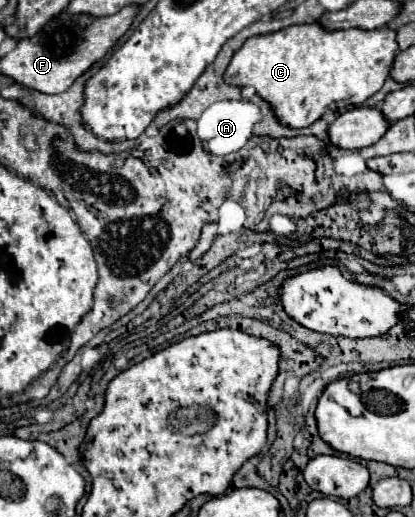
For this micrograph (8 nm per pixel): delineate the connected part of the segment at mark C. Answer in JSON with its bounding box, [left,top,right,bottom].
[223,23,397,127]

